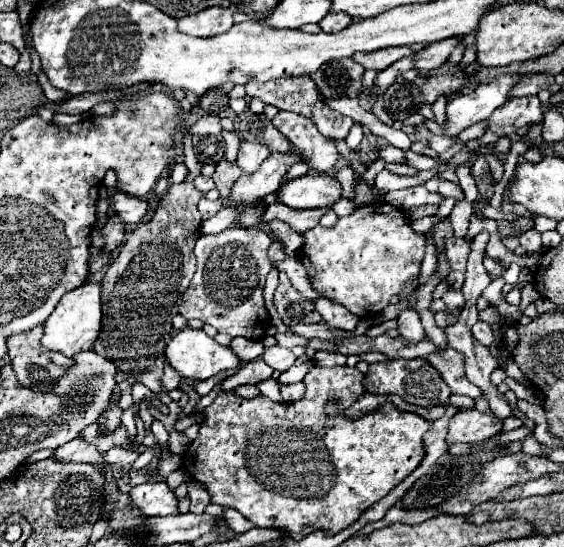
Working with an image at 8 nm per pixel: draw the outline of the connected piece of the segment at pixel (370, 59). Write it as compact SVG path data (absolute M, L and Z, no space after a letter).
M386 47L386 49L378 49L378 51L370 51L370 53L354 53L352 59L356 63L360 63L364 69L382 71L382 69L390 67L390 63L394 63L410 53L412 53L410 47Z

